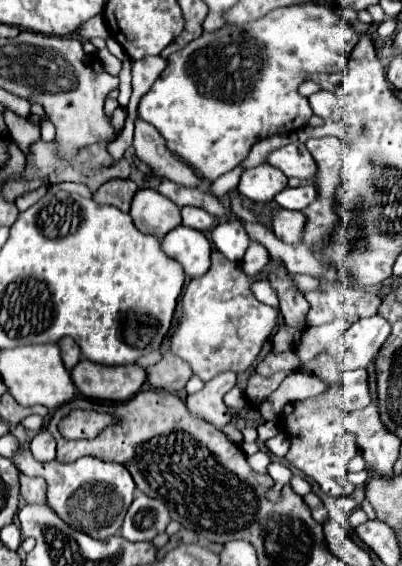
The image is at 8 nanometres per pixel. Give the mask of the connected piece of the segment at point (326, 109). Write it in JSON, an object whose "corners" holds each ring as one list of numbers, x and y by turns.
{"corners":[[320,90,320,92,312,94,308,98,308,102,310,102,314,114,320,118,328,118,332,114,332,110,336,108,336,96,330,90]]}

